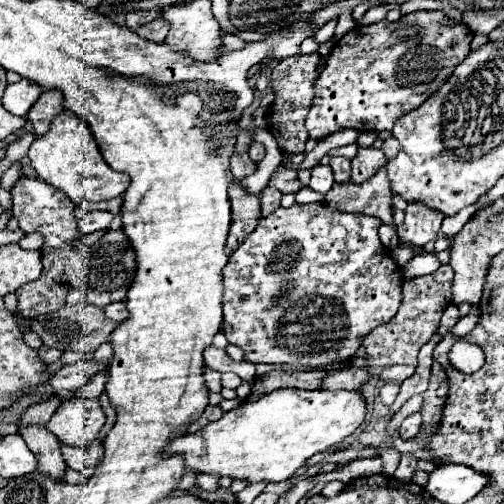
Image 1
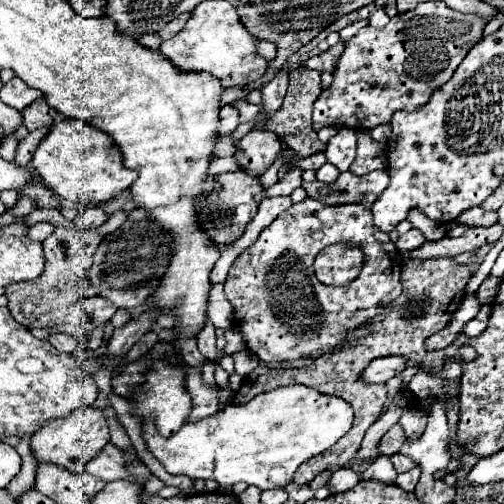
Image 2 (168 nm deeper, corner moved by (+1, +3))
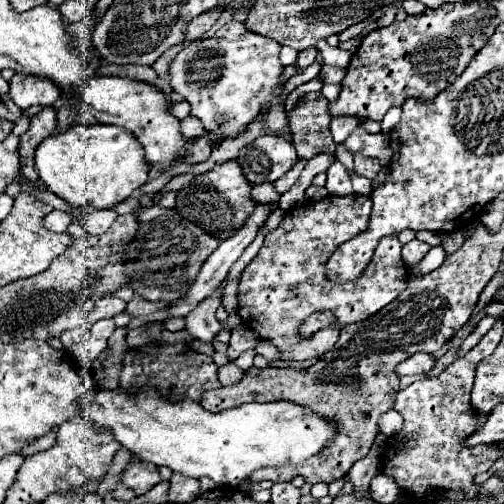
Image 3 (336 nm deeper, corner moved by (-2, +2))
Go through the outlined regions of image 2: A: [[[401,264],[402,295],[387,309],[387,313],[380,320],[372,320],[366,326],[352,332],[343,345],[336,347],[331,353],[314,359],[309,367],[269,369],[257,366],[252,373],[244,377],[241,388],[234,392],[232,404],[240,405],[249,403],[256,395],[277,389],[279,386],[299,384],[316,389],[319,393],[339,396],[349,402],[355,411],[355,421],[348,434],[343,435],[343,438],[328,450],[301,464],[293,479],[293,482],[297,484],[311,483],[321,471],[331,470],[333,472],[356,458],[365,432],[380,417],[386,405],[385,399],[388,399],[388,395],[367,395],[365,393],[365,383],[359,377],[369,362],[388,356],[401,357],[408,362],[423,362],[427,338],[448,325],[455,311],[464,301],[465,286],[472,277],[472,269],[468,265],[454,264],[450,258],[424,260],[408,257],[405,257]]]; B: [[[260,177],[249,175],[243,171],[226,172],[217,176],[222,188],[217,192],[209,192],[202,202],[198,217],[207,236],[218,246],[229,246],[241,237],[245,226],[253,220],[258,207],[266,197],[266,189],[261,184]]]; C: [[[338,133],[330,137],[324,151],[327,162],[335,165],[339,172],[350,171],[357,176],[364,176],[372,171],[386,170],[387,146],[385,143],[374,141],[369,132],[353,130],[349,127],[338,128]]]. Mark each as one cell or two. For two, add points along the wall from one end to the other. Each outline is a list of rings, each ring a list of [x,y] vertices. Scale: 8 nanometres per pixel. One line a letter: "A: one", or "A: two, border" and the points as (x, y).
A: one
B: one
C: two, border (357, 131), (355, 133), (355, 156), (347, 167), (348, 170)

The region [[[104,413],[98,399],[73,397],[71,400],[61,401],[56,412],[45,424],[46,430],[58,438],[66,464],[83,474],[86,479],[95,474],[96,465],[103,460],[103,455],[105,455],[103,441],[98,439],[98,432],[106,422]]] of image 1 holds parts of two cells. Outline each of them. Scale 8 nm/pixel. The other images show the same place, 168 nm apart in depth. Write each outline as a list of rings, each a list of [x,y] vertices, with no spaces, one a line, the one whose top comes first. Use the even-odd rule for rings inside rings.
[[[73,397],[61,401],[60,406],[45,424],[63,446],[86,448],[98,439],[106,416],[98,399]]]
[[[99,439],[91,442],[86,448],[61,445],[60,449],[66,464],[83,474],[86,479],[95,474],[96,465],[103,460],[103,455],[105,455],[103,441]]]

